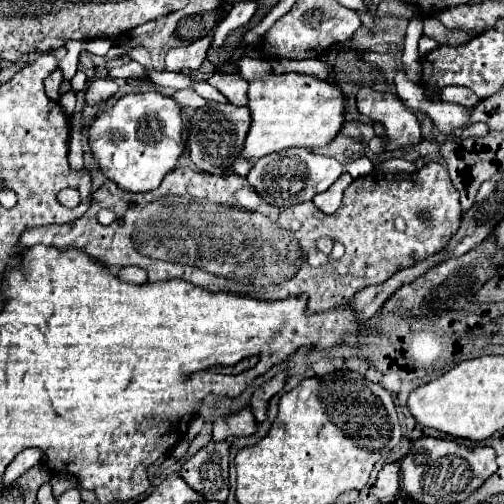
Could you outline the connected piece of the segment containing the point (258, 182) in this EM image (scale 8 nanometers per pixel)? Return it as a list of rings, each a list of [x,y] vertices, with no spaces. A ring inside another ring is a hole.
[[[295,149],[295,151],[279,151],[275,155],[259,159],[259,163],[255,163],[253,169],[249,171],[247,181],[267,203],[277,207],[291,207],[309,201],[315,193],[329,189],[339,179],[341,173],[345,173],[345,167],[337,159]]]

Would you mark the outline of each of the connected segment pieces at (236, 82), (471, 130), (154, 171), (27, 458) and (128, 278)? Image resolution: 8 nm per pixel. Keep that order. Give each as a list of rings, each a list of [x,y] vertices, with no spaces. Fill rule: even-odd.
[[[215,73],[207,79],[209,85],[213,85],[217,91],[221,91],[233,105],[245,105],[247,103],[247,81],[241,75],[223,75]]]
[[[479,122],[466,127],[461,134],[461,138],[467,137],[483,137],[489,133],[489,128],[486,123]]]
[[[159,91],[127,93],[113,107],[103,105],[101,113],[87,127],[89,147],[101,173],[129,193],[157,189],[183,153],[179,109],[171,97]]]
[[[25,449],[25,451],[21,451],[11,463],[9,463],[9,467],[5,469],[5,473],[3,473],[3,485],[7,487],[7,485],[11,485],[17,477],[21,477],[25,471],[29,471],[33,465],[37,465],[37,463],[41,463],[41,459],[43,459],[43,453],[39,451],[39,449]]]
[[[135,266],[121,268],[118,273],[118,276],[119,279],[134,284],[143,284],[147,281],[146,271]]]

